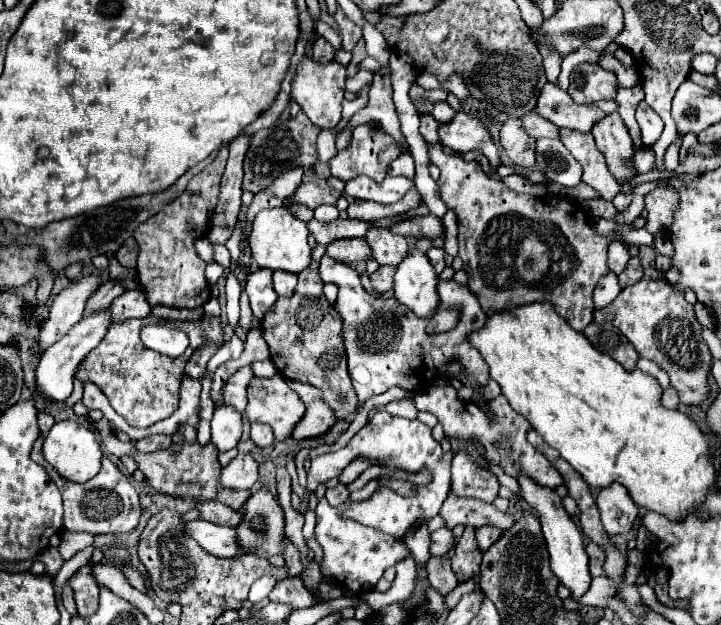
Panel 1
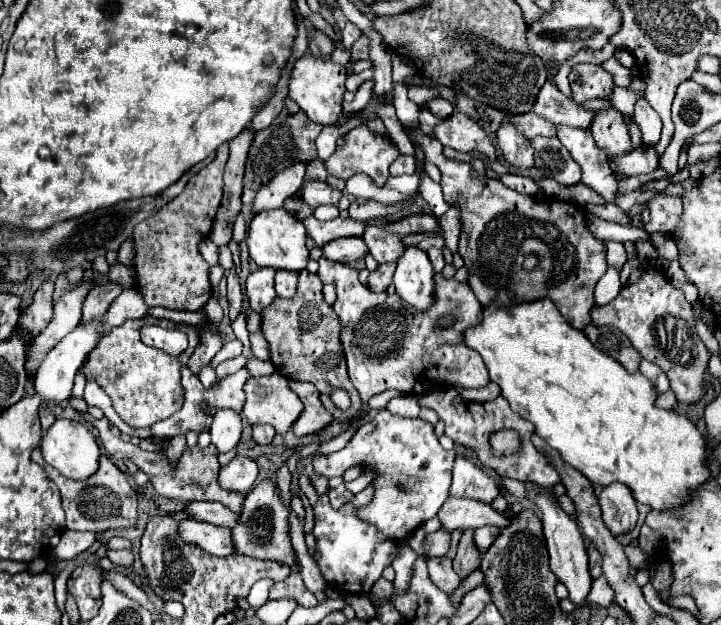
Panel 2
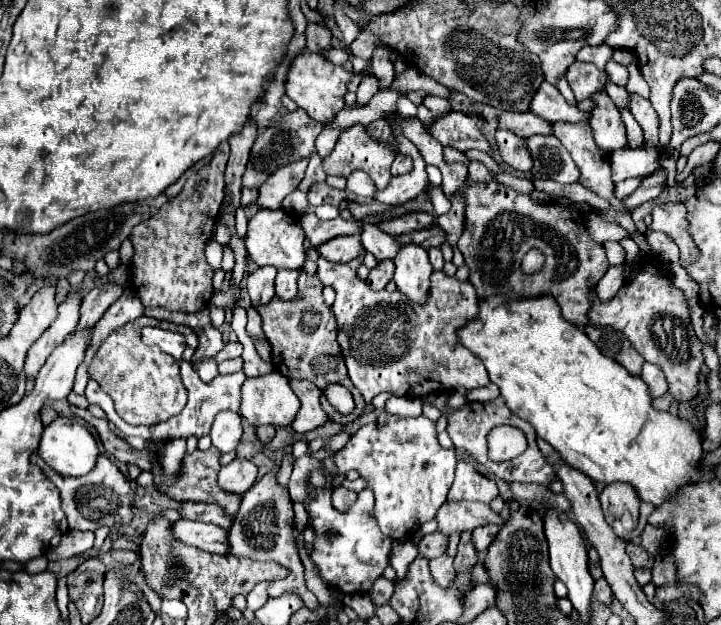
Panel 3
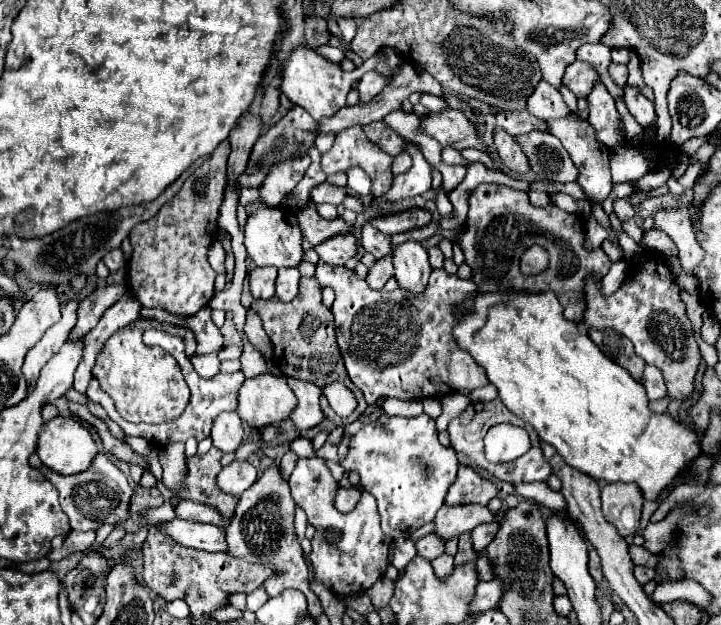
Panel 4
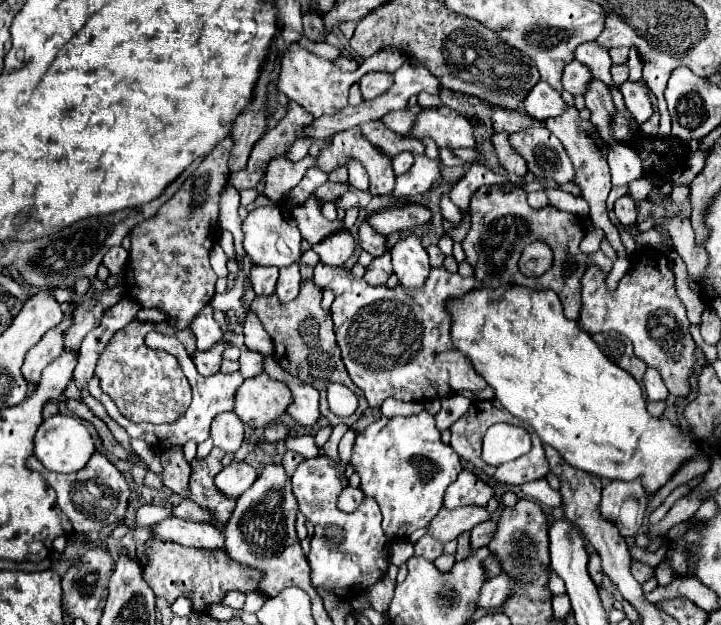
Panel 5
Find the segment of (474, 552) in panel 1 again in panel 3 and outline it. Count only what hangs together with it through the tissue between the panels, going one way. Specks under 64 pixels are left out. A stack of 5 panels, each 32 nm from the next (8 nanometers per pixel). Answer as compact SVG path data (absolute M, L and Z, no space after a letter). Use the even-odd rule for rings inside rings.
M462 532L460 534L460 544L458 544L458 554L454 558L454 568L472 568L478 562L478 552L472 544L472 534L470 532Z

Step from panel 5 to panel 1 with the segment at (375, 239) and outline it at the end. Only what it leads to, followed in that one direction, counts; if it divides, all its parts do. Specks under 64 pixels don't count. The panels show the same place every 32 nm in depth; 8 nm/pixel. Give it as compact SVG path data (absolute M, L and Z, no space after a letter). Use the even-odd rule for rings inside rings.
M368 228L366 242L372 248L372 258L378 264L392 264L396 266L408 252L408 242L404 236L396 236L386 228Z

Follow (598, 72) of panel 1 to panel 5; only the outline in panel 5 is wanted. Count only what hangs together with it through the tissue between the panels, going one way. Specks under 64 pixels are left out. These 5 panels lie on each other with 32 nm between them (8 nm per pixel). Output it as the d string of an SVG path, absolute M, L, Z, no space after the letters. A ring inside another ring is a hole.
M572 60L564 66L562 84L564 84L564 90L568 90L570 94L584 94L584 88L590 78L592 78L592 74L588 72L588 68L584 68L584 64L580 64L576 60Z

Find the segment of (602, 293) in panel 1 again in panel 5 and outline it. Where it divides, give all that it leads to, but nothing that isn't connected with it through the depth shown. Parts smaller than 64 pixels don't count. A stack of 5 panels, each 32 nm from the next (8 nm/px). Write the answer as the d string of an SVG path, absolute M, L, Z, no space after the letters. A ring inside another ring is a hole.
M566 104L564 112L562 112L560 116L548 118L548 120L546 120L546 128L564 144L566 154L568 154L572 166L574 166L574 180L572 180L572 184L576 184L576 186L580 188L580 196L588 202L588 206L590 206L590 220L594 222L594 226L598 226L598 228L604 230L608 242L612 244L612 248L614 248L616 254L618 254L618 258L616 258L616 262L614 262L614 266L612 266L612 270L610 270L610 274L608 274L608 278L606 278L608 288L614 290L614 288L618 286L620 278L622 278L622 276L626 274L626 270L630 268L630 258L628 258L626 248L624 248L624 244L622 244L622 240L620 240L620 232L618 232L616 226L610 222L608 210L606 210L606 198L608 198L608 192L610 192L610 188L612 188L612 184L610 184L610 168L608 168L608 160L606 160L608 144L604 144L604 142L598 138L596 128L592 128L590 122L584 122L584 120L580 118L578 108L576 108L576 106L570 106L570 104Z

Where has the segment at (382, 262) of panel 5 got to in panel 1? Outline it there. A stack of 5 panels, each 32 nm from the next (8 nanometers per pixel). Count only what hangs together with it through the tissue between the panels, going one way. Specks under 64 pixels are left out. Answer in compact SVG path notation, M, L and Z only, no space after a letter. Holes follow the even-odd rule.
M380 266L374 274L370 274L370 282L372 282L372 288L378 292L378 294L384 294L386 290L392 288L392 276L396 272L396 266Z

